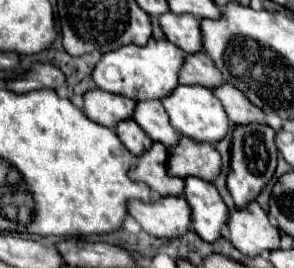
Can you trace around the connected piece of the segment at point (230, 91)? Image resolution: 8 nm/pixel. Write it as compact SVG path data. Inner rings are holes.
M224 84L222 88L216 88L214 94L222 102L222 106L234 126L244 126L244 124L252 124L252 122L266 124L264 112L260 108L254 108L254 104L250 104L250 100L246 100L246 96L242 96L242 92L238 92L238 88L234 88L232 84Z

